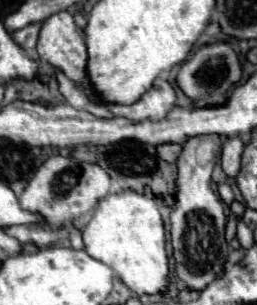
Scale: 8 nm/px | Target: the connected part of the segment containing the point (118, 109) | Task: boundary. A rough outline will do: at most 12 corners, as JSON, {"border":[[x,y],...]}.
{"border":[[164,79],[132,105],[104,103],[132,121],[164,119],[176,93]]}

